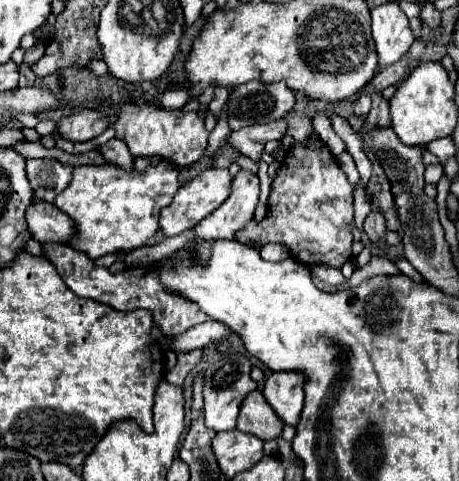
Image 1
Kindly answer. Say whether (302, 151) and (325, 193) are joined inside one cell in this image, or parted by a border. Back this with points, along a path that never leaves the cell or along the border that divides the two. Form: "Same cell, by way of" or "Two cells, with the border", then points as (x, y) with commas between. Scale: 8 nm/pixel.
Same cell, by way of (315, 165), (324, 193)

